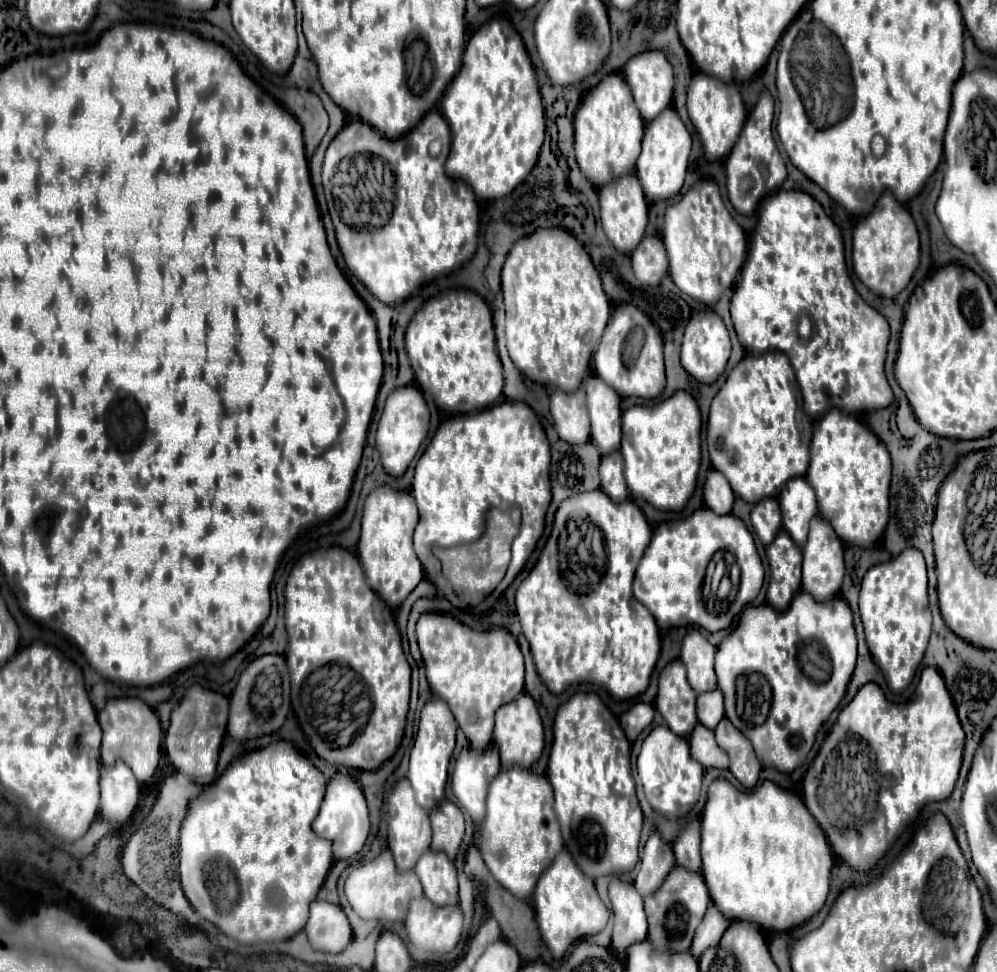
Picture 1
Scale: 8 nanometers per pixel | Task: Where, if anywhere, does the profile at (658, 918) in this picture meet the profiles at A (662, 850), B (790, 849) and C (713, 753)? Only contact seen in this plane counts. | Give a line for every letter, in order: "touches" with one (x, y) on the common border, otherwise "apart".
A: touches (660, 882)
B: touches (706, 885)
C: apart

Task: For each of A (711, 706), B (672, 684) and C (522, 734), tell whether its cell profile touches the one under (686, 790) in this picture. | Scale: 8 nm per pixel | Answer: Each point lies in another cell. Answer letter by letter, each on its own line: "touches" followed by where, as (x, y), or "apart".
A: apart
B: touches (674, 732)
C: apart

